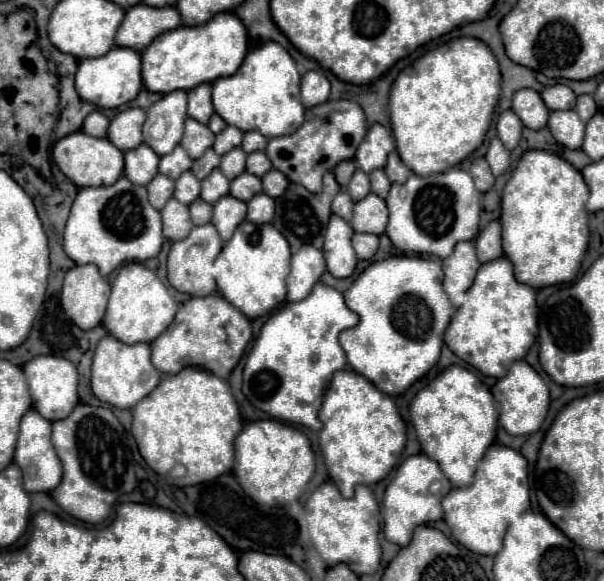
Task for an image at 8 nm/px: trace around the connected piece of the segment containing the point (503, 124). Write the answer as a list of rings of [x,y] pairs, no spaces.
[[[506,110],[500,114],[496,130],[498,130],[498,138],[502,140],[502,144],[508,150],[514,150],[518,146],[520,134],[522,134],[522,122],[518,120],[518,116],[512,110]]]

